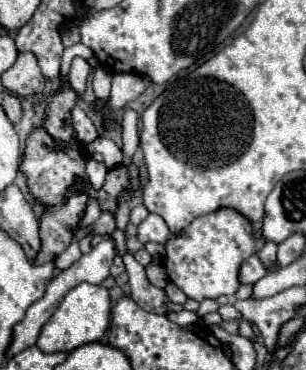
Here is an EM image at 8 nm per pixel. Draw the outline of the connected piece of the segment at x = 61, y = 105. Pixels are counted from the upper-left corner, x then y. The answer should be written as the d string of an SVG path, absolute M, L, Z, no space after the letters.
M61 85L61 89L53 95L53 101L47 107L47 117L43 121L43 127L53 135L53 139L59 145L75 139L71 127L71 109L75 107L75 101L77 101L77 93L71 87Z

